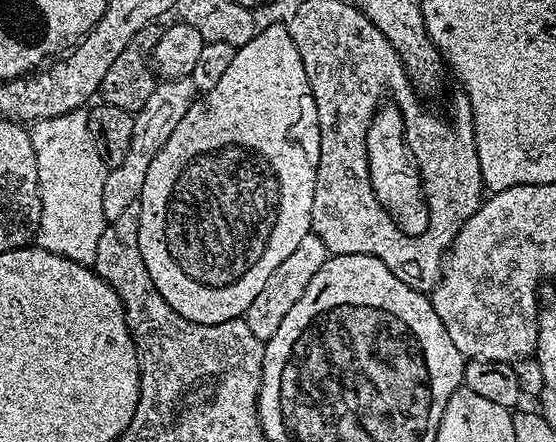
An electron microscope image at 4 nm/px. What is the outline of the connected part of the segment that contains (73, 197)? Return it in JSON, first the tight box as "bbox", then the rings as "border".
{"bbox":[30,108,106,266],"border":[[[81,108],[68,114],[44,117],[48,118],[30,126],[34,156],[38,160],[40,189],[40,229],[36,232],[34,242],[43,250],[49,250],[58,256],[66,256],[66,260],[74,260],[83,266],[92,266],[96,261],[98,240],[102,240],[102,232],[106,225],[102,212],[102,184],[106,173],[104,157],[98,152],[96,141],[88,127],[87,109]]]}

